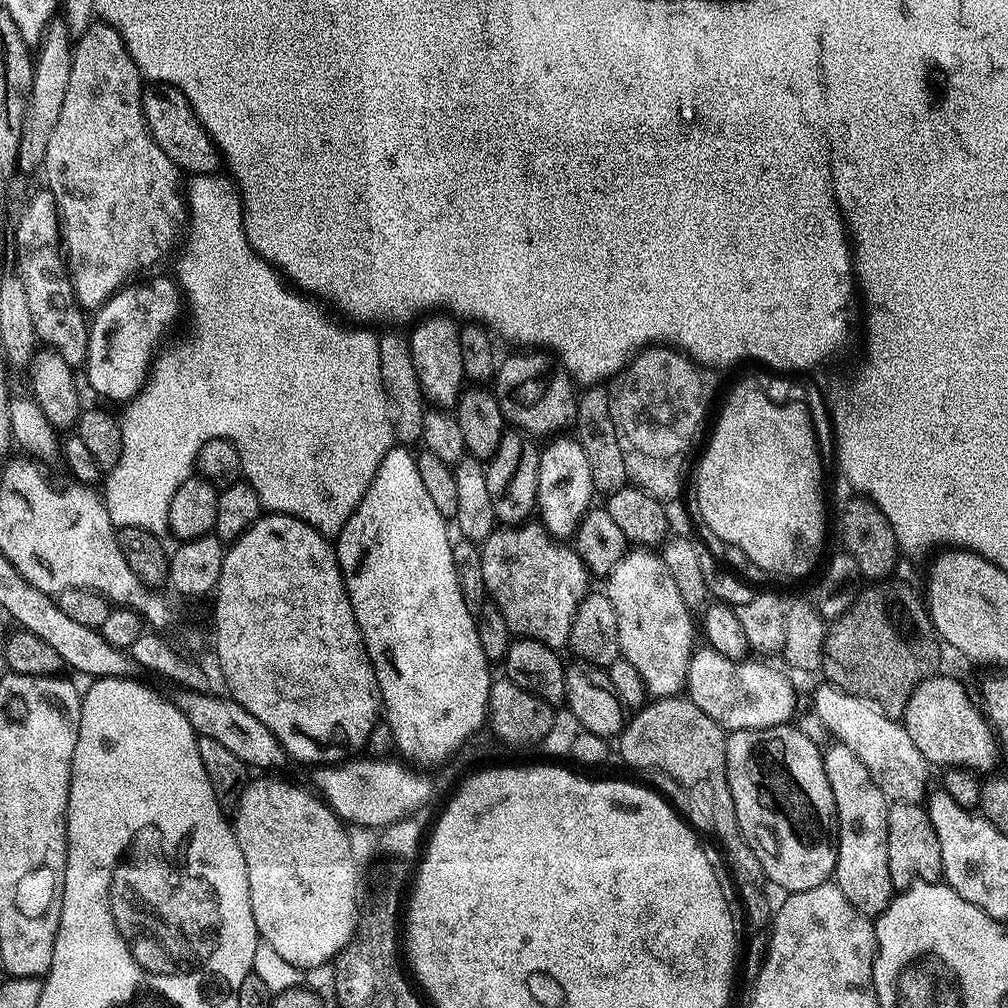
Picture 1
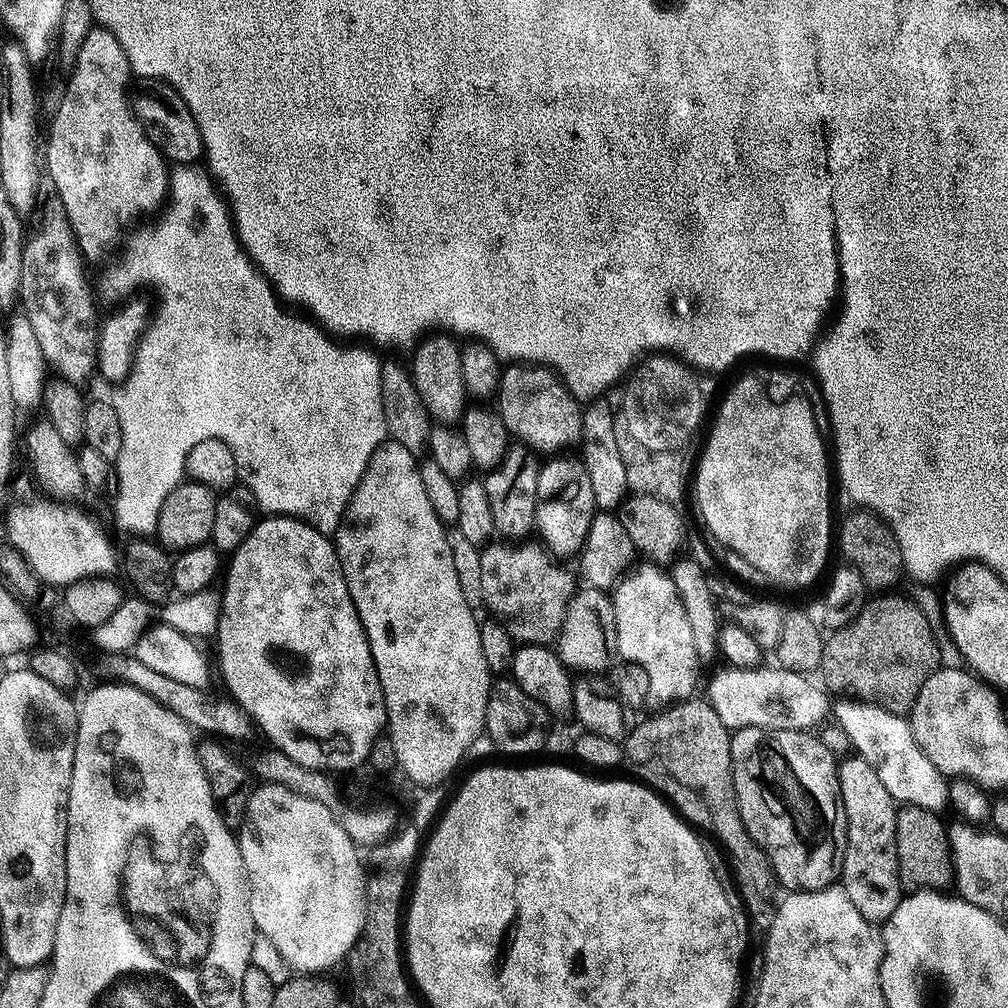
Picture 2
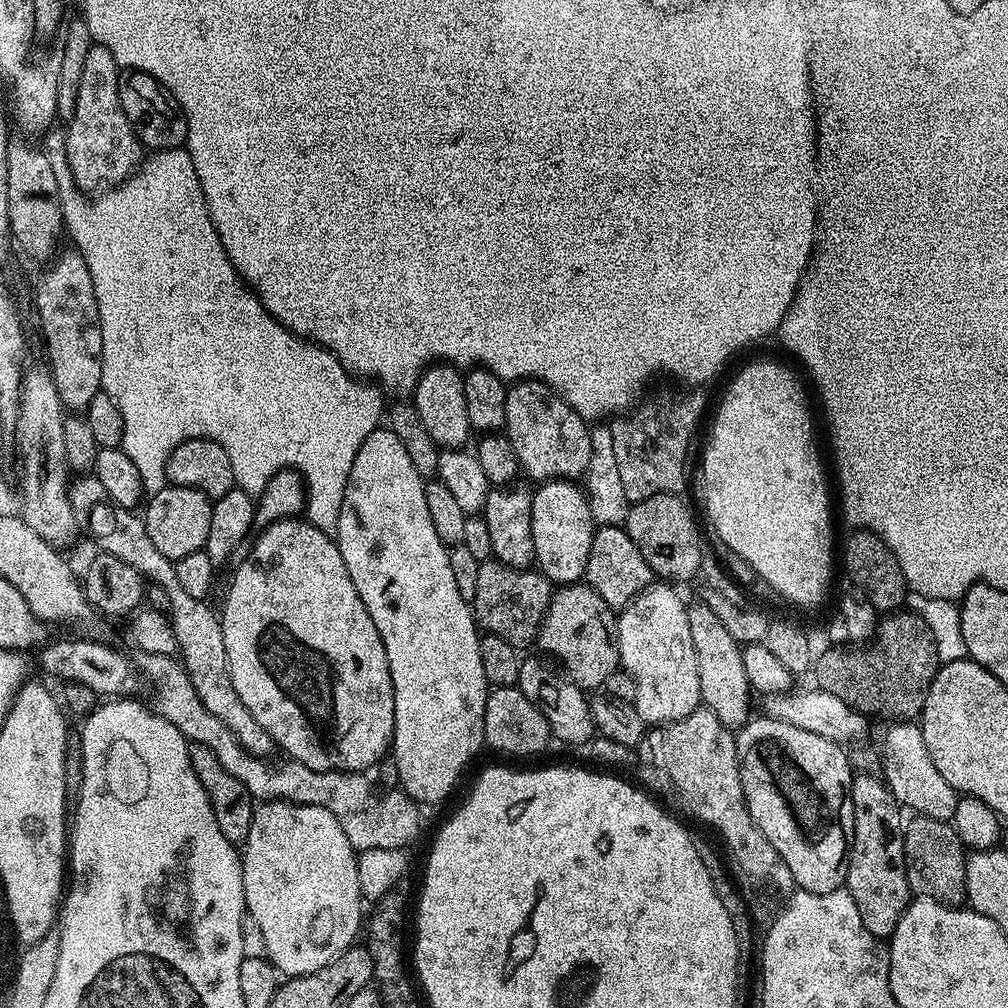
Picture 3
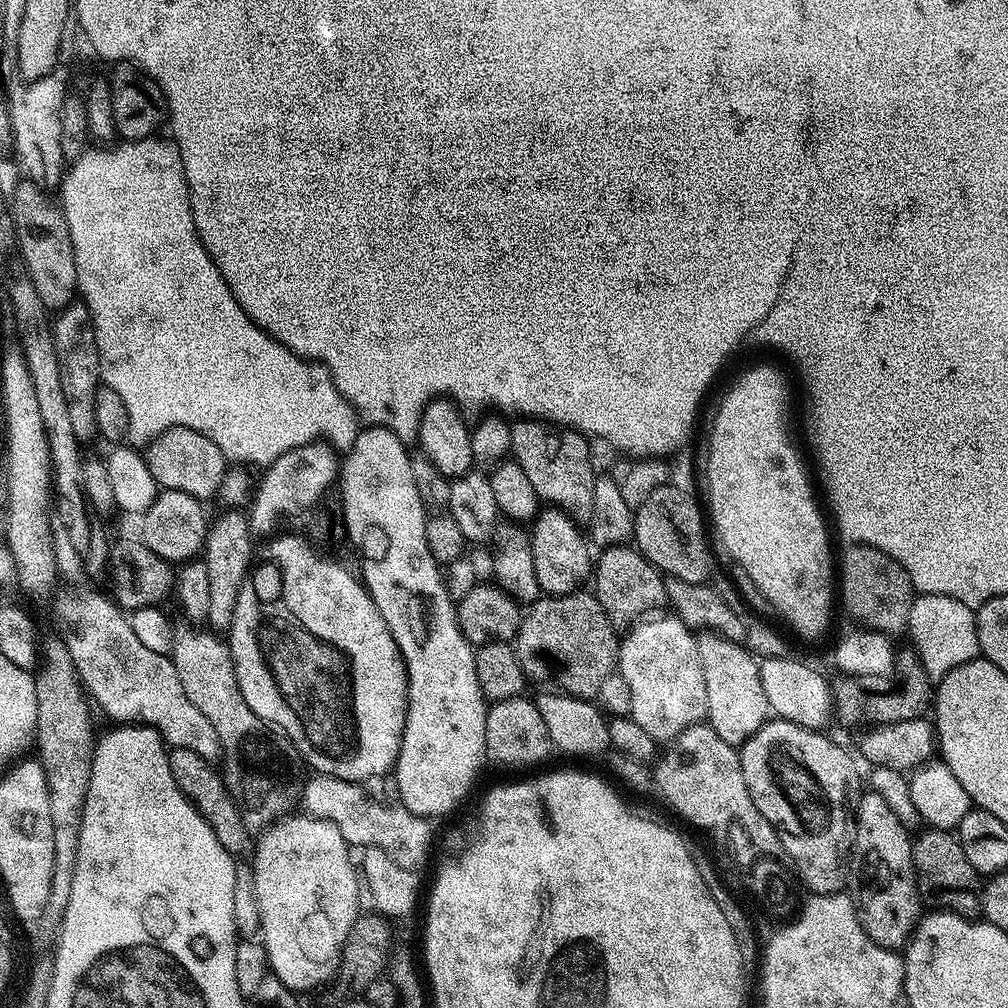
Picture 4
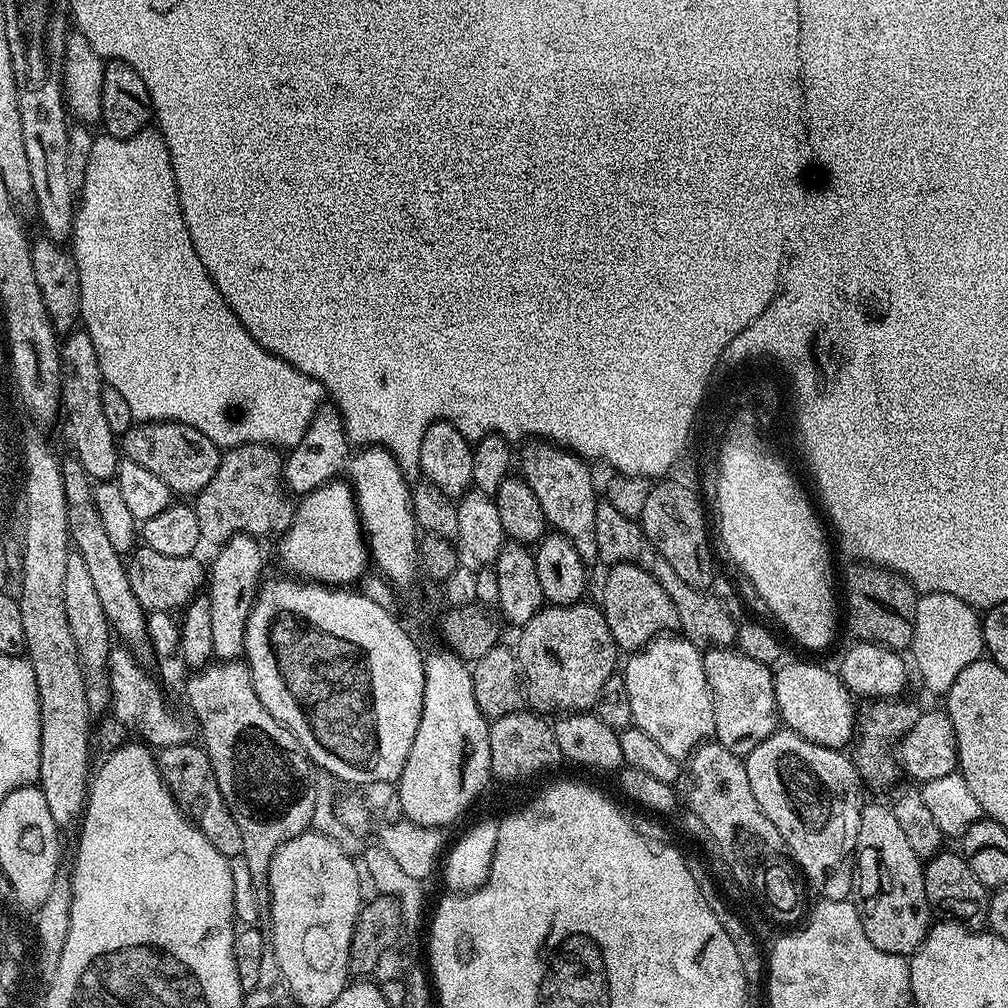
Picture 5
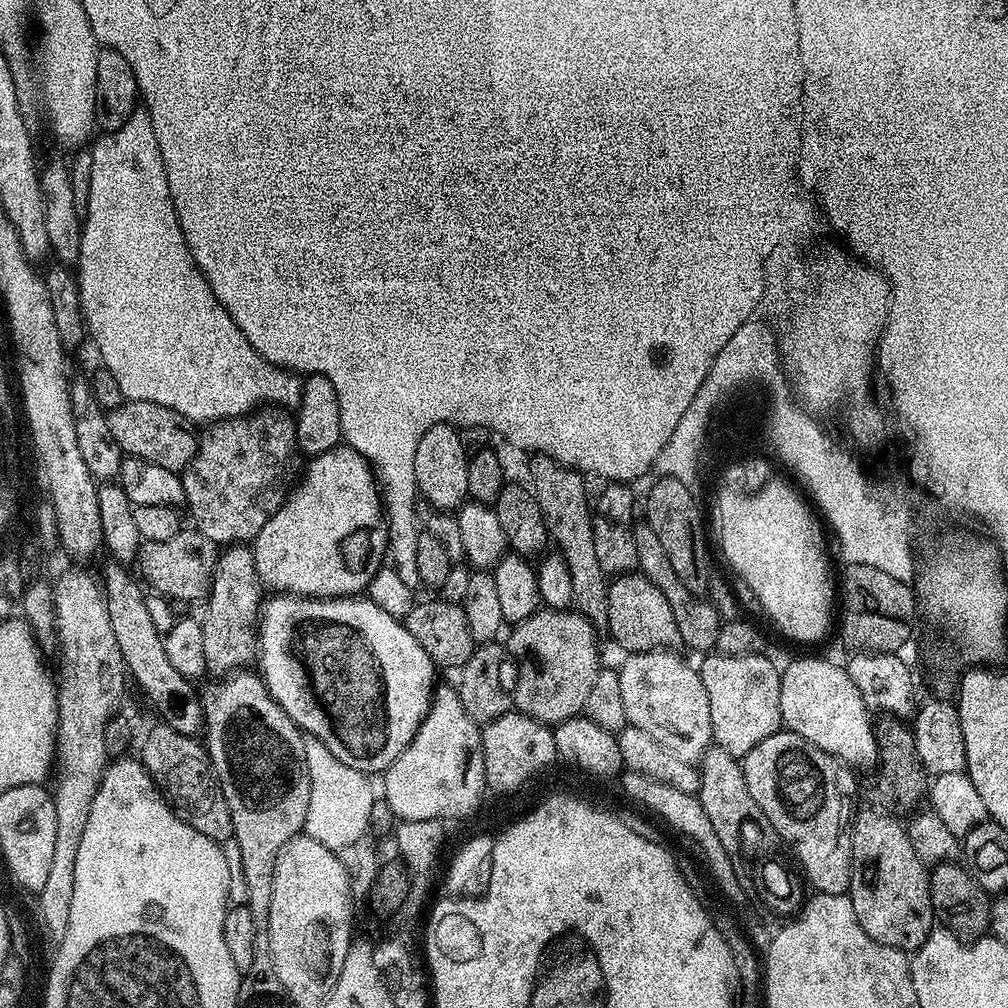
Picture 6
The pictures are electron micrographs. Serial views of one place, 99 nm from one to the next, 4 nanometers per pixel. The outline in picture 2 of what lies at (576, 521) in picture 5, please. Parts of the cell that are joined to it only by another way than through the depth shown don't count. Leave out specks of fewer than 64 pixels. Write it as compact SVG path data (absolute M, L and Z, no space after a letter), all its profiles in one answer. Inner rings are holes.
M507 365L501 373L497 402L497 411L509 435L538 454L558 454L580 441L583 407L552 369L537 365Z

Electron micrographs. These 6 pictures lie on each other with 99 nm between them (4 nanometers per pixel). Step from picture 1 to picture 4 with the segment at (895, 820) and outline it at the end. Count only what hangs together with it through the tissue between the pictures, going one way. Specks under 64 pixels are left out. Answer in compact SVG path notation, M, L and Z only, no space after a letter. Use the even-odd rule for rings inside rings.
M934 827L924 831L928 832L922 833L920 837L917 835L912 842L912 865L916 868L916 885L920 887L921 893L925 897L932 896L937 909L953 912L956 916L979 917L982 909L976 893L978 873L966 859L955 831Z

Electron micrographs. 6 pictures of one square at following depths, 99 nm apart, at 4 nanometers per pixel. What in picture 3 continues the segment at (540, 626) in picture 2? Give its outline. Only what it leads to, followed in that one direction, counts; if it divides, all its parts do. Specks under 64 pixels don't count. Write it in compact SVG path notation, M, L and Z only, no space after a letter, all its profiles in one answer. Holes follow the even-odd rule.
M495 558L480 562L478 586L470 607L476 623L489 636L497 636L510 642L513 648L523 649L523 644L532 644L540 630L540 624L552 601L554 585L539 570L511 568Z

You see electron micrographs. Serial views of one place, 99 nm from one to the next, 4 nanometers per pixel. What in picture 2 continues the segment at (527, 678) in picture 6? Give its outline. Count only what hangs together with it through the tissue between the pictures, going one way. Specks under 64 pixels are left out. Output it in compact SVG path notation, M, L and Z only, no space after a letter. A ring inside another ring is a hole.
M581 587L568 603L566 618L562 622L562 630L555 641L554 648L564 667L580 674L604 674L614 663L616 647L616 615L611 595L599 588Z

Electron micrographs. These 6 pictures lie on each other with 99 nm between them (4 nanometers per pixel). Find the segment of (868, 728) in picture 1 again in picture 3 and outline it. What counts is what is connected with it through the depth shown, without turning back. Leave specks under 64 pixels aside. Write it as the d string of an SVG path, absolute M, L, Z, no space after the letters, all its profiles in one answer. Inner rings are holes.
M892 722L889 725L884 732L884 748L882 747L882 779L888 785L888 789L892 791L896 803L905 809L913 808L911 811L918 816L945 822L951 821L956 809L958 794L950 786L950 782L946 782L946 778L942 778L942 774L938 774L938 770L934 767L930 753L926 751L926 742L922 742L919 723Z

